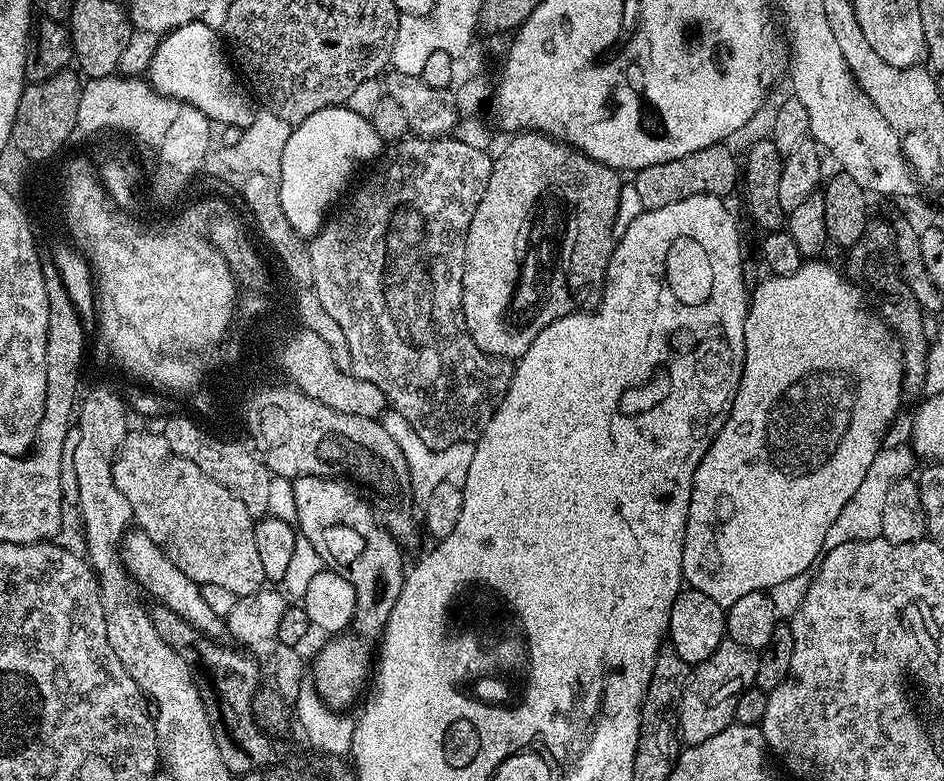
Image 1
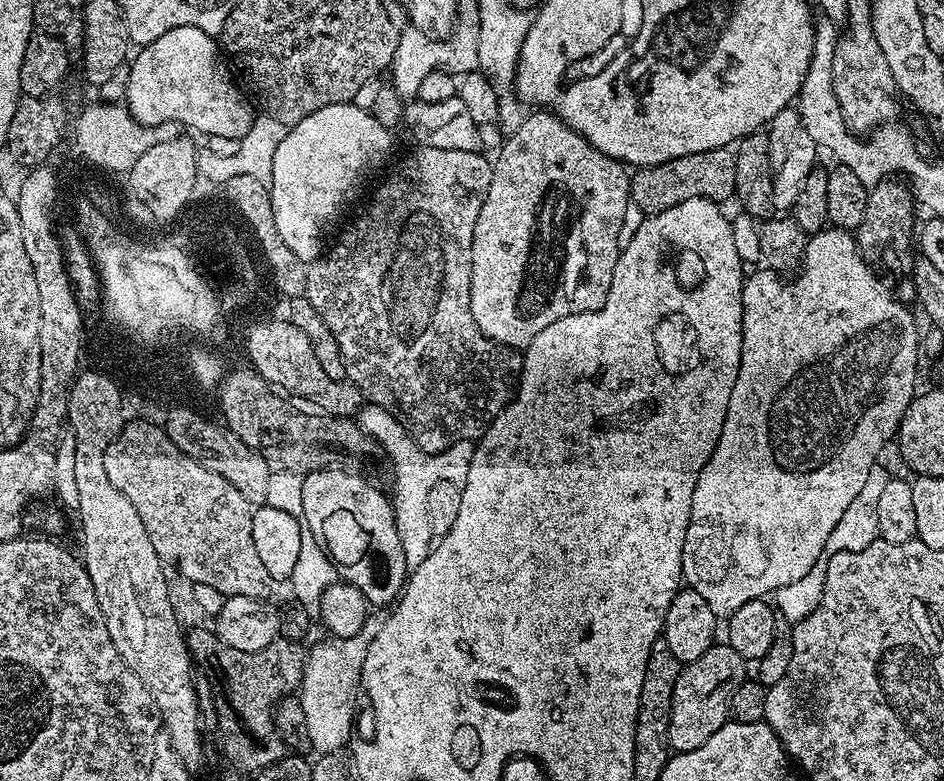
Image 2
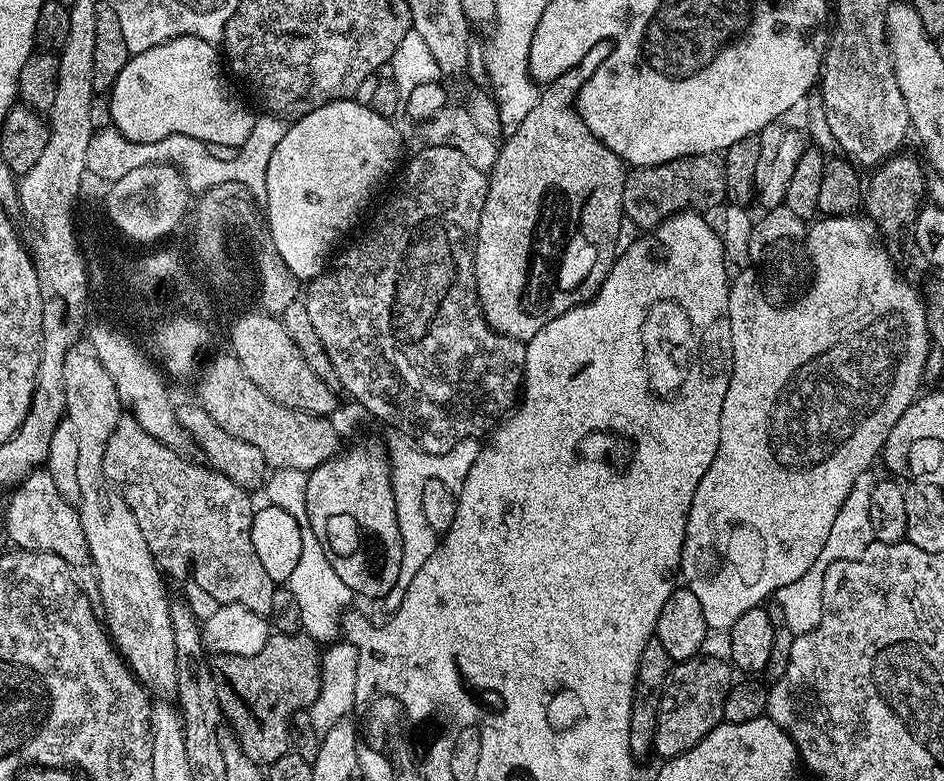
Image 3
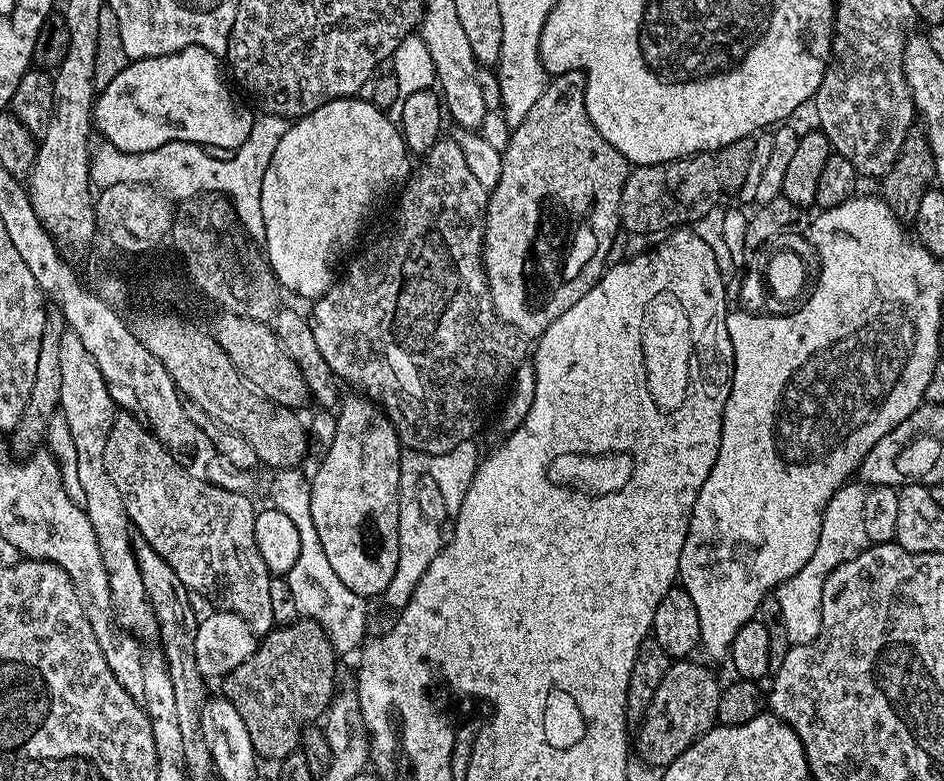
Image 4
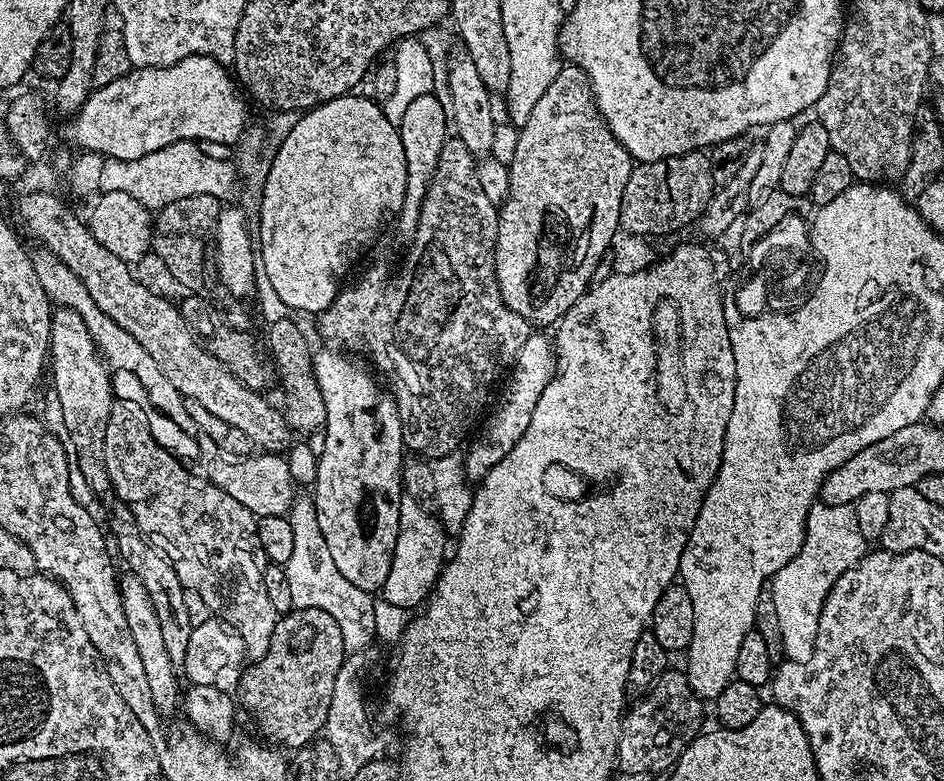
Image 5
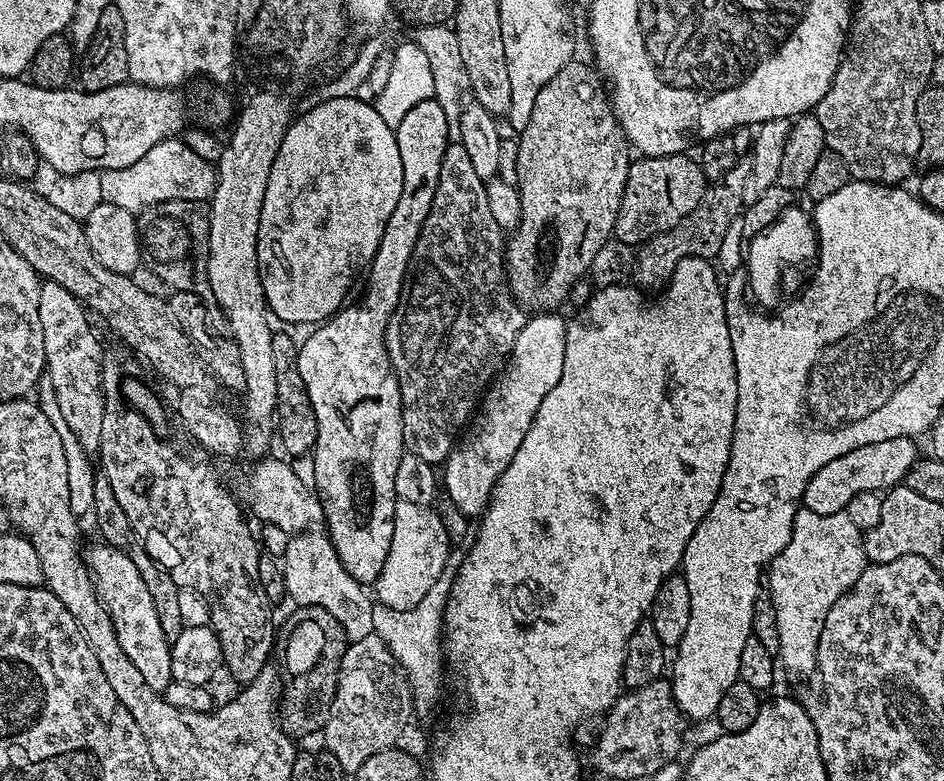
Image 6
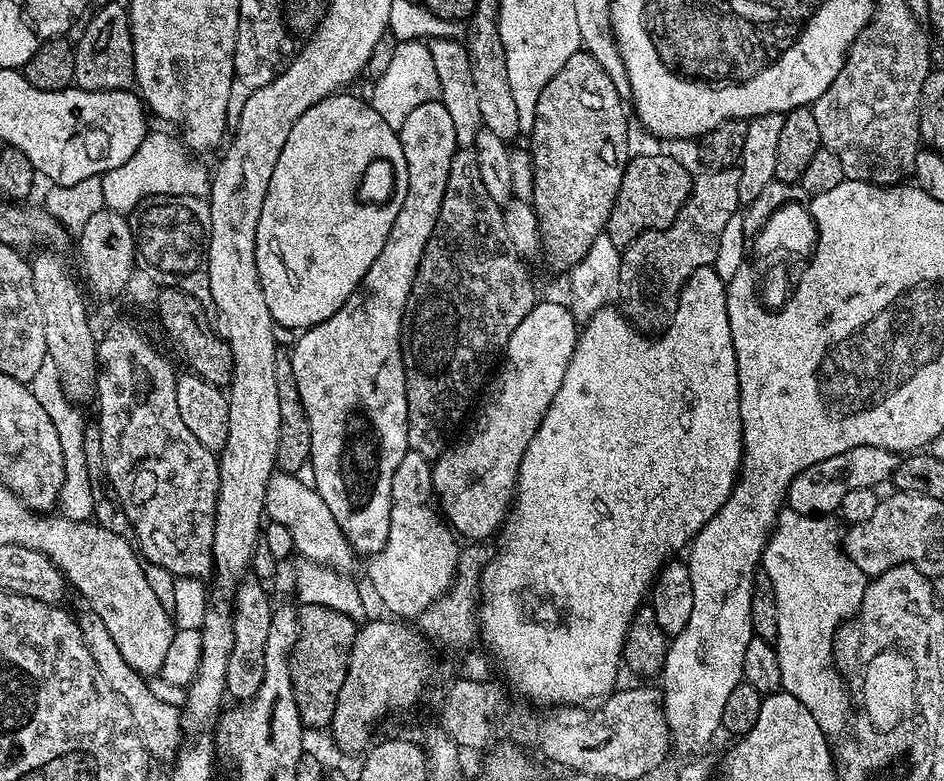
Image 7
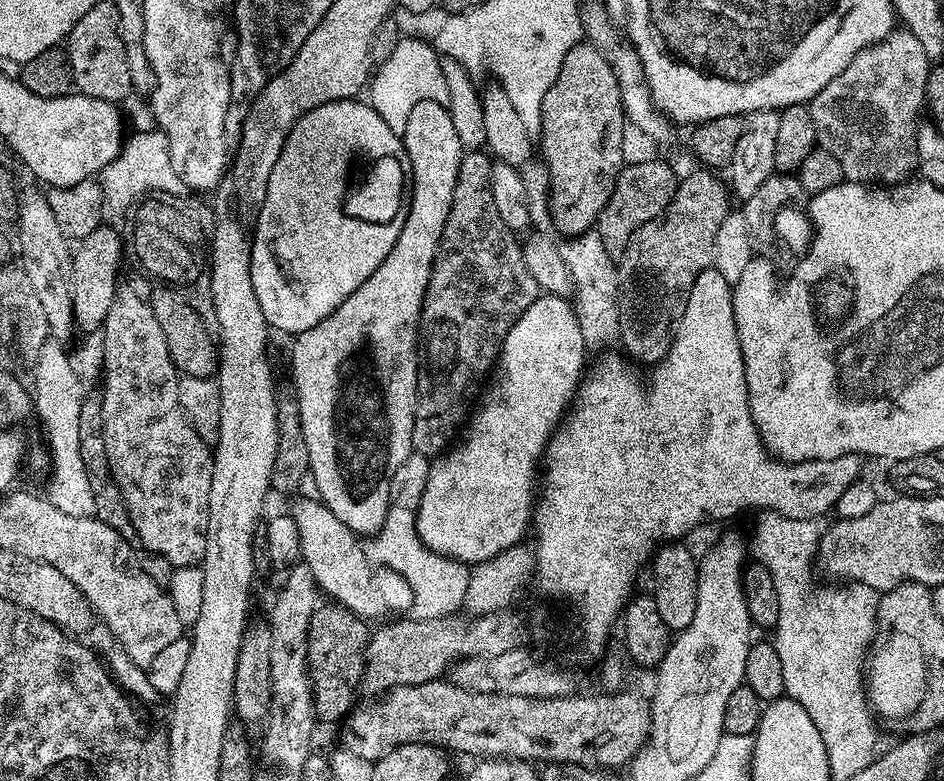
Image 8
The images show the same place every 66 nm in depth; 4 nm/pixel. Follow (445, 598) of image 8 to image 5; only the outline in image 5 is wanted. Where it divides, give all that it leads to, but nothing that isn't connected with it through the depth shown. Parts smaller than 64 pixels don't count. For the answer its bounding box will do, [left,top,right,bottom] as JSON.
[382,495,447,606]

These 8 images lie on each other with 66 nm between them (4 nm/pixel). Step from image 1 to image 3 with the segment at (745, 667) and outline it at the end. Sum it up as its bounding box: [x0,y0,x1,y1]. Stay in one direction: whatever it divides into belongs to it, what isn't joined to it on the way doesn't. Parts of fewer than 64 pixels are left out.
[652,655,734,758]

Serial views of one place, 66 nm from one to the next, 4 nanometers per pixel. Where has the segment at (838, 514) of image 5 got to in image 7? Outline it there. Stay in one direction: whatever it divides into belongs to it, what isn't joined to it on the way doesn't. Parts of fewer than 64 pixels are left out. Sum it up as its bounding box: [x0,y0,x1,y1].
[762,507,870,738]

